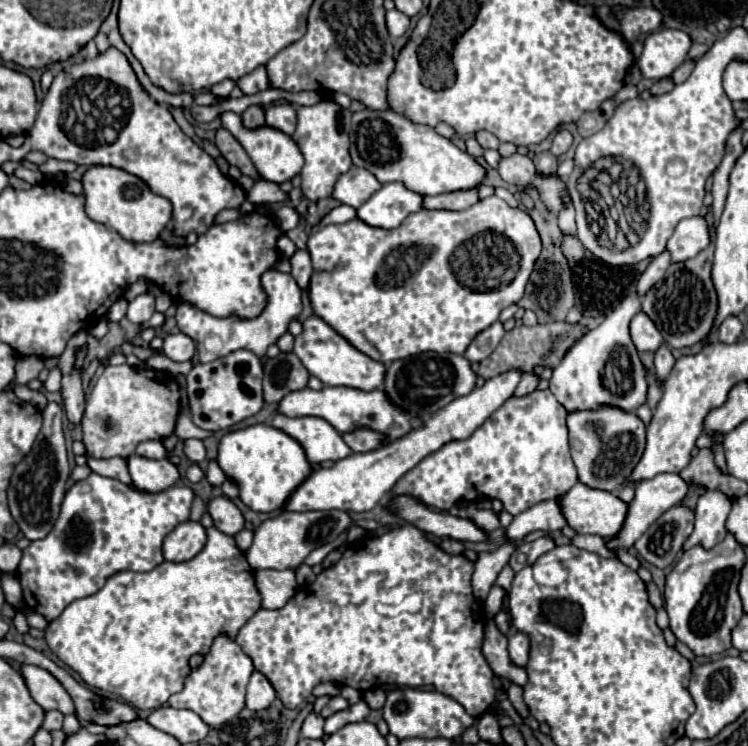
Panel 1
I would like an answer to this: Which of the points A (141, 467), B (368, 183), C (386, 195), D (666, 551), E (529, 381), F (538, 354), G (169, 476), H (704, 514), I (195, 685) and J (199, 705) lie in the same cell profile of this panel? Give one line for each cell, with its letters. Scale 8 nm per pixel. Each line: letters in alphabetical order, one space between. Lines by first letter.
A G
B
C
D
E
F
H
I J

